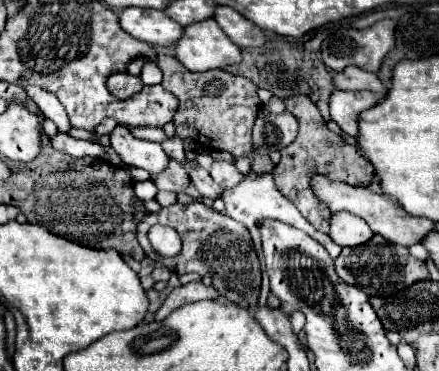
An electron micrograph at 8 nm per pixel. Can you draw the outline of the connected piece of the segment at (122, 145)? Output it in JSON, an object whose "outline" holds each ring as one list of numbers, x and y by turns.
{"outline":[[117,125,115,131,109,135,111,147,121,155,121,159,133,167,147,169,151,175,165,171,169,157,165,155,161,143,135,139,127,127]]}

